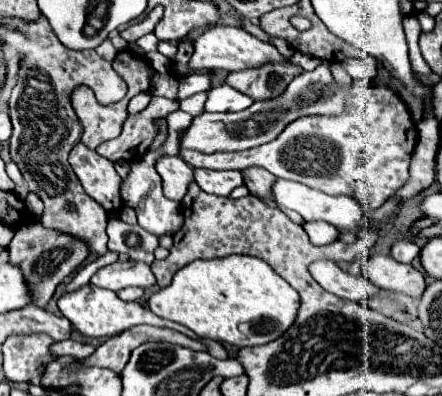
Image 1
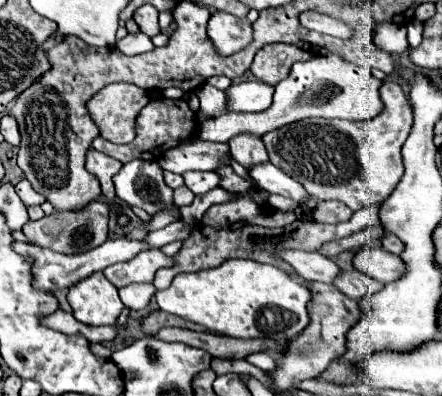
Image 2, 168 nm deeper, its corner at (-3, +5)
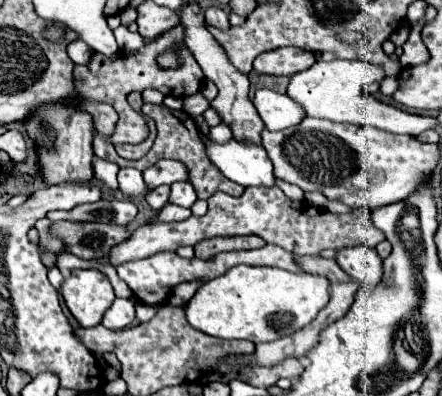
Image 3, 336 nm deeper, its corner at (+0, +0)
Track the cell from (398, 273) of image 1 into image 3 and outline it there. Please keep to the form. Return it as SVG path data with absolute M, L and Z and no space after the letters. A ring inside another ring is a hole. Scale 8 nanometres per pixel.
M348 247L340 249L336 257L338 265L362 285L378 285L384 277L384 265L376 249L370 247Z

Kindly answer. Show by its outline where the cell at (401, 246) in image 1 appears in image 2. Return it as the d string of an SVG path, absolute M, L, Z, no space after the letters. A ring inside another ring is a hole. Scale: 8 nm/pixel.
M385 234L381 246L391 254L401 254L403 252L403 242L395 234Z

